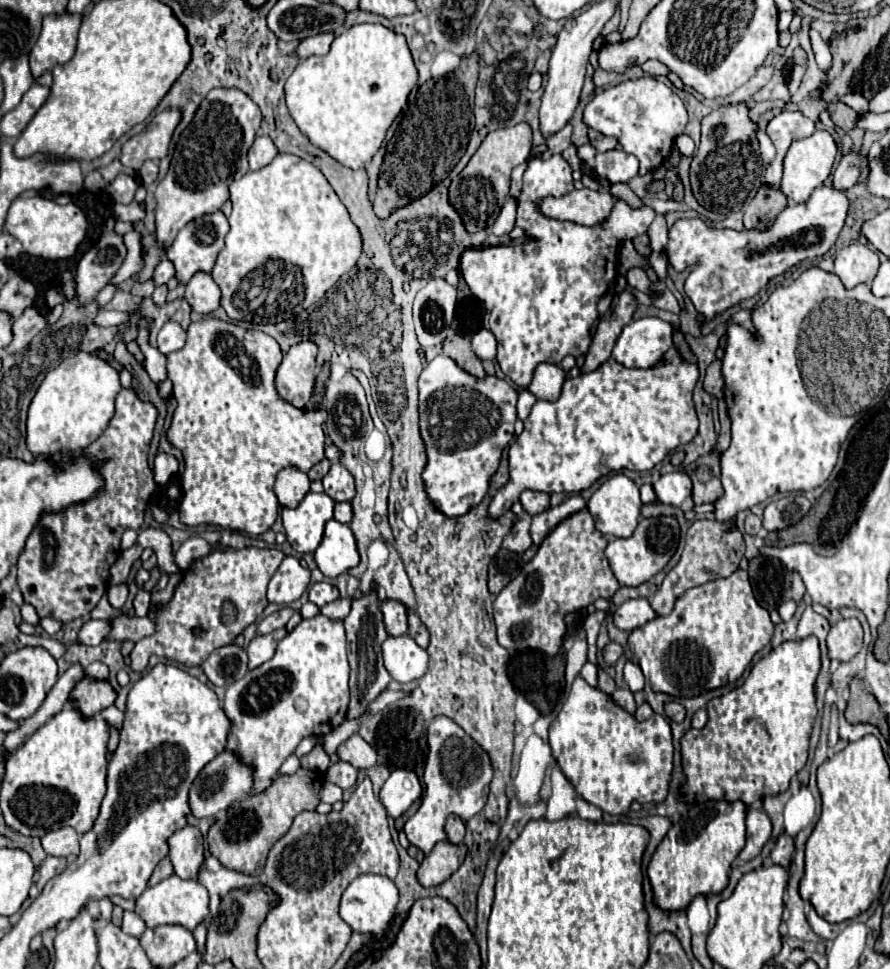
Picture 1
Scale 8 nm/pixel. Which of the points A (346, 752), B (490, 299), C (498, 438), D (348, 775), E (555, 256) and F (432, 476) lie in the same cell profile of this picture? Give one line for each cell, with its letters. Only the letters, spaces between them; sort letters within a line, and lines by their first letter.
A
B E
C F
D

